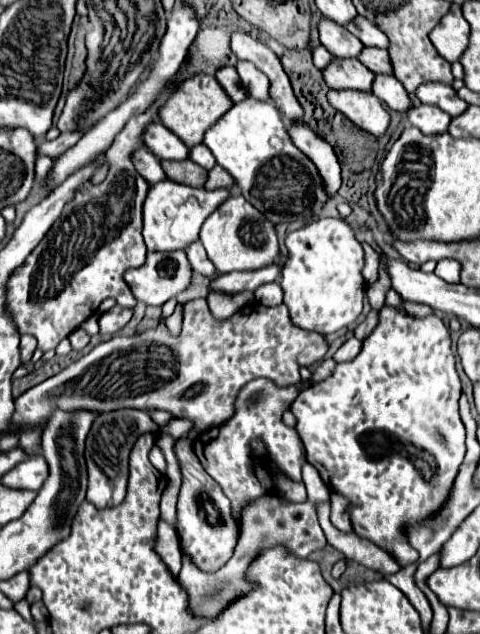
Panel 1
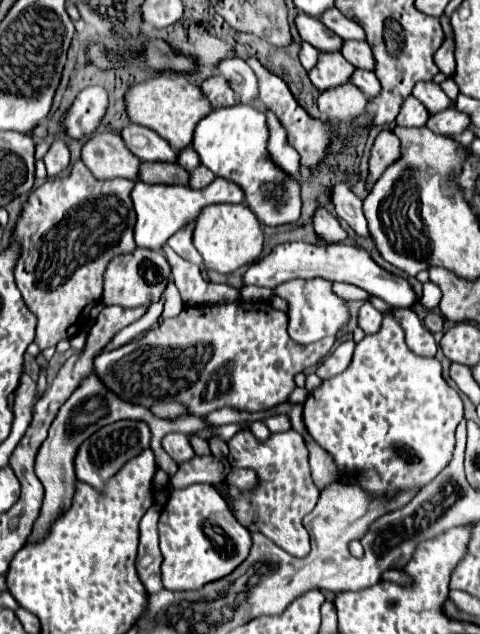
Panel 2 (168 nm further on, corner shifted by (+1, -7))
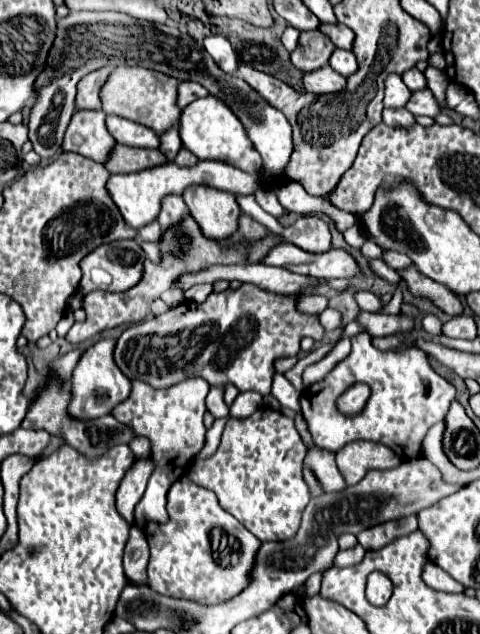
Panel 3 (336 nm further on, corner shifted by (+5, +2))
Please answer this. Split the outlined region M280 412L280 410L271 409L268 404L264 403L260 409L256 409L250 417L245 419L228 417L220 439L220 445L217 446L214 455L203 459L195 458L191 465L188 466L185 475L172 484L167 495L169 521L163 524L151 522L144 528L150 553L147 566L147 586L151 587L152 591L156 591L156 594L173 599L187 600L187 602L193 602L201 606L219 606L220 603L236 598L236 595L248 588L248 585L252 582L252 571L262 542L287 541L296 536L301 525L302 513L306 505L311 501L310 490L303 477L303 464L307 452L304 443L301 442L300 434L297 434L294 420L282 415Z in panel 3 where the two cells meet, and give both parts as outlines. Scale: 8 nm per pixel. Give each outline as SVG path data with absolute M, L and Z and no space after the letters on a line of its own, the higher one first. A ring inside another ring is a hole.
M264 403L245 419L228 417L214 455L203 459L195 458L185 472L186 477L195 485L213 491L220 507L240 521L260 542L281 542L295 537L301 525L302 513L311 501L310 490L303 477L306 447L301 442L300 434L297 434L294 420L280 412Z
M185 474L172 484L168 492L167 513L168 522L151 522L144 528L150 553L147 586L151 587L152 591L201 606L219 606L220 603L236 598L236 595L248 588L252 582L252 571L262 542L220 507L213 491L195 485Z

